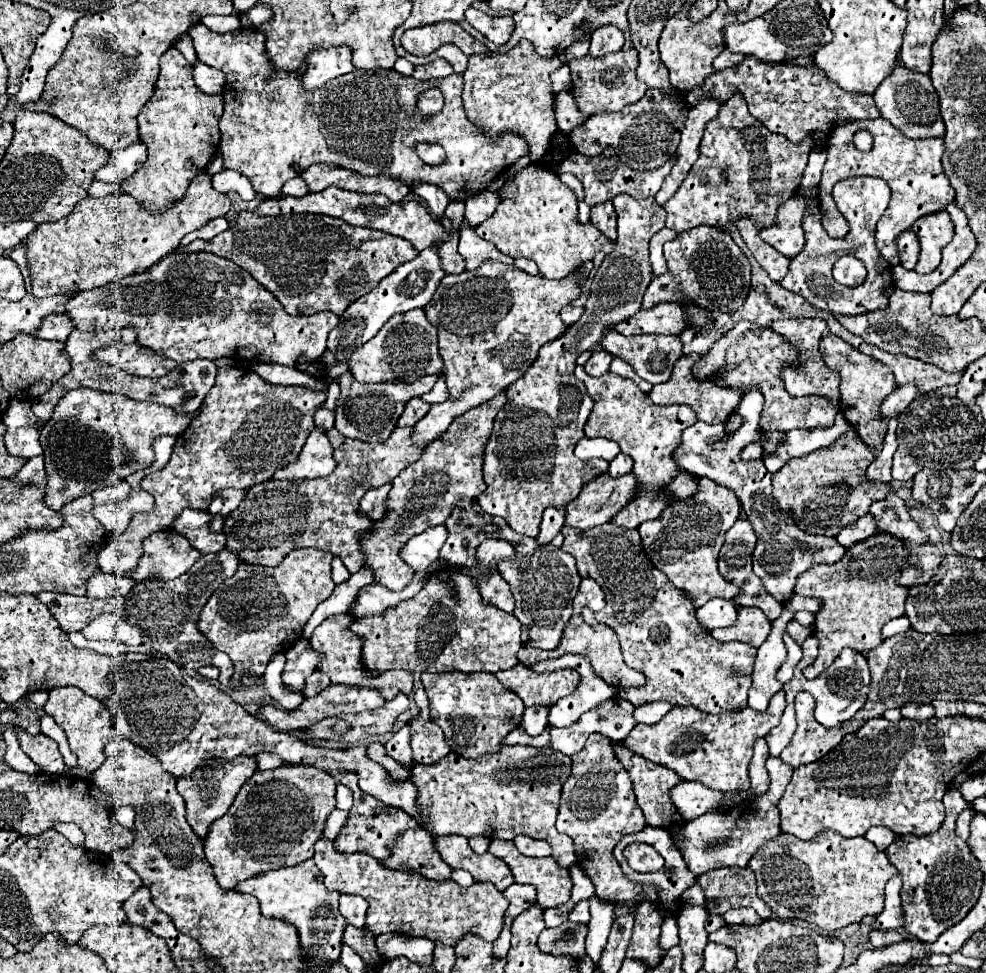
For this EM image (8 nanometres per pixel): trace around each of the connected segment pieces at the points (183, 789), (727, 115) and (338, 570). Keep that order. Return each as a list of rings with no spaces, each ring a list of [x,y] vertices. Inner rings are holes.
[[[242,756],[242,760],[230,760],[230,764],[210,764],[210,768],[202,768],[194,772],[192,778],[178,778],[178,792],[186,802],[186,820],[200,840],[208,836],[212,822],[228,812],[242,784],[256,772],[256,760],[250,756]]]
[[[736,92],[706,126],[698,160],[666,202],[666,228],[674,232],[684,232],[700,224],[730,228],[742,218],[754,220],[758,228],[770,228],[776,224],[778,208],[796,194],[808,152],[814,148],[812,144],[812,138],[790,142],[786,136],[770,132],[748,112],[746,100]],[[724,170],[730,174],[728,180],[722,180],[720,172]]]
[[[334,556],[334,558],[332,558],[332,580],[334,580],[336,584],[340,584],[340,582],[348,580],[348,576],[350,576],[350,572],[348,572],[346,566],[342,564],[342,560],[340,560],[338,556]]]

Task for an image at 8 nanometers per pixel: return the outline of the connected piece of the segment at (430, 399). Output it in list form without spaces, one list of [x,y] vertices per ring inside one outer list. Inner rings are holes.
[[[438,376],[438,382],[434,384],[434,388],[426,394],[422,394],[422,400],[428,404],[436,404],[436,402],[444,402],[448,400],[448,388],[446,388],[446,378]]]

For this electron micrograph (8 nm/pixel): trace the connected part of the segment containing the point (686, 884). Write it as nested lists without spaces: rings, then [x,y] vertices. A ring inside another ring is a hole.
[[[646,826],[644,830],[640,830],[640,832],[636,832],[636,834],[628,834],[628,836],[624,836],[622,840],[620,840],[620,844],[616,846],[613,850],[613,855],[616,860],[618,860],[618,864],[620,864],[620,868],[622,868],[622,872],[626,874],[626,878],[630,878],[634,884],[642,884],[642,886],[654,886],[656,888],[656,896],[658,896],[658,900],[654,902],[656,904],[656,908],[664,914],[664,916],[672,916],[672,914],[676,914],[678,910],[680,910],[680,906],[682,906],[682,892],[686,890],[686,888],[690,888],[694,882],[696,882],[696,876],[686,868],[686,864],[684,864],[684,860],[682,860],[682,854],[678,852],[678,848],[674,848],[674,844],[670,844],[670,834],[660,826],[660,828],[656,828],[656,826]],[[632,840],[660,840],[660,852],[662,852],[662,858],[666,860],[664,862],[664,866],[660,868],[660,872],[650,872],[650,874],[640,874],[640,872],[634,872],[630,866],[628,866],[628,862],[626,862],[626,858],[622,856],[622,850],[626,848],[626,844],[630,844]]]

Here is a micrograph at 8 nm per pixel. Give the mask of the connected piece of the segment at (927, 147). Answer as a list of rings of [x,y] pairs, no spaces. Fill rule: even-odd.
[[[876,118],[876,120],[856,120],[846,126],[838,126],[832,130],[828,140],[828,158],[822,170],[820,180],[820,212],[822,212],[822,226],[830,234],[830,238],[844,238],[850,232],[850,226],[846,218],[838,212],[834,198],[832,198],[832,186],[838,180],[854,178],[854,176],[874,176],[886,180],[886,184],[892,190],[892,200],[882,214],[882,218],[876,224],[876,248],[880,256],[890,264],[900,264],[898,260],[898,248],[894,244],[894,238],[910,228],[914,220],[920,216],[932,214],[942,210],[948,202],[954,200],[954,190],[950,188],[944,172],[942,172],[942,152],[944,152],[944,140],[942,138],[926,138],[926,140],[912,140],[904,136],[898,128],[894,128],[888,120]],[[856,130],[868,130],[874,138],[874,146],[868,152],[860,152],[854,146],[854,132]]]

